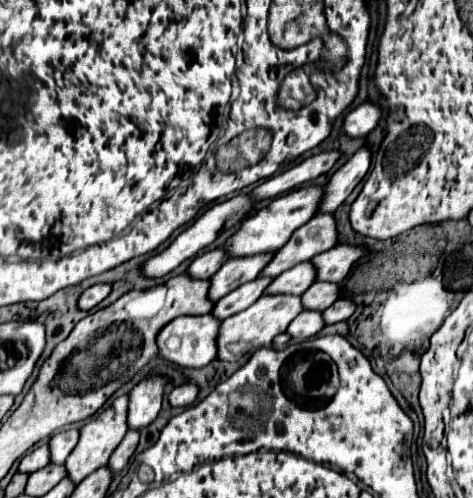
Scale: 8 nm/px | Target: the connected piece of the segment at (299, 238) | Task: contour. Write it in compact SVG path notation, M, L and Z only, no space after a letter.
M317 214L311 222L301 226L291 242L275 252L273 260L265 266L261 276L277 278L291 266L311 260L313 256L331 250L337 244L337 220L335 214Z

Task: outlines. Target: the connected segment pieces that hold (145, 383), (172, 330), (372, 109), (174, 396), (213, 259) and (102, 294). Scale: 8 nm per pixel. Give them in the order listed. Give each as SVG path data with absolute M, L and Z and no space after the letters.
M147 376L129 392L129 428L145 428L157 418L167 384L167 376Z
M213 314L205 316L179 316L173 322L169 322L161 334L159 334L159 356L181 364L185 368L203 368L217 360L217 332L221 328L221 320L217 320Z
M365 102L347 114L343 132L347 132L349 136L367 136L369 132L375 130L381 116L383 116L383 110L377 104Z
M191 382L189 384L181 384L181 386L171 390L169 402L171 402L171 406L191 406L195 402L197 394L199 394L199 386L197 384L191 384Z
M215 248L215 250L209 250L209 252L197 256L191 262L187 272L193 274L193 278L207 280L207 278L211 278L225 264L225 260L229 260L229 254L225 254L223 248Z
M95 284L95 286L87 288L85 294L81 294L81 298L79 298L81 310L95 308L101 300L105 300L109 296L109 292L111 292L111 284Z

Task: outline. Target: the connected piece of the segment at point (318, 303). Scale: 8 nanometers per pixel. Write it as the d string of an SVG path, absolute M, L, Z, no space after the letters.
M315 282L303 296L303 308L305 310L327 310L329 304L341 298L339 284L333 282Z

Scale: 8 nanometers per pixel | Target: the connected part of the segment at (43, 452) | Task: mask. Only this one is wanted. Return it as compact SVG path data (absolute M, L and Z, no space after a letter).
M45 442L45 444L37 446L35 450L31 450L27 456L23 456L23 460L19 464L19 472L31 474L35 470L45 468L49 462L51 462L51 452L49 452L49 444Z

